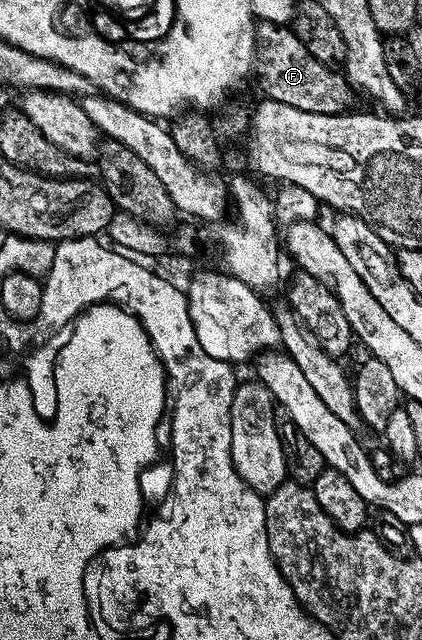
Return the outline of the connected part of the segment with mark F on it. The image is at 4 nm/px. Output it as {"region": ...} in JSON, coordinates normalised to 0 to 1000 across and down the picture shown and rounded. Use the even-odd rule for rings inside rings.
{"region":[[[659,33],[614,34],[604,44],[604,108],[614,134],[647,159],[713,169],[713,175],[808,178],[825,170],[836,136],[801,108],[761,100],[751,88],[732,88],[732,75],[704,63],[697,45]]]}

